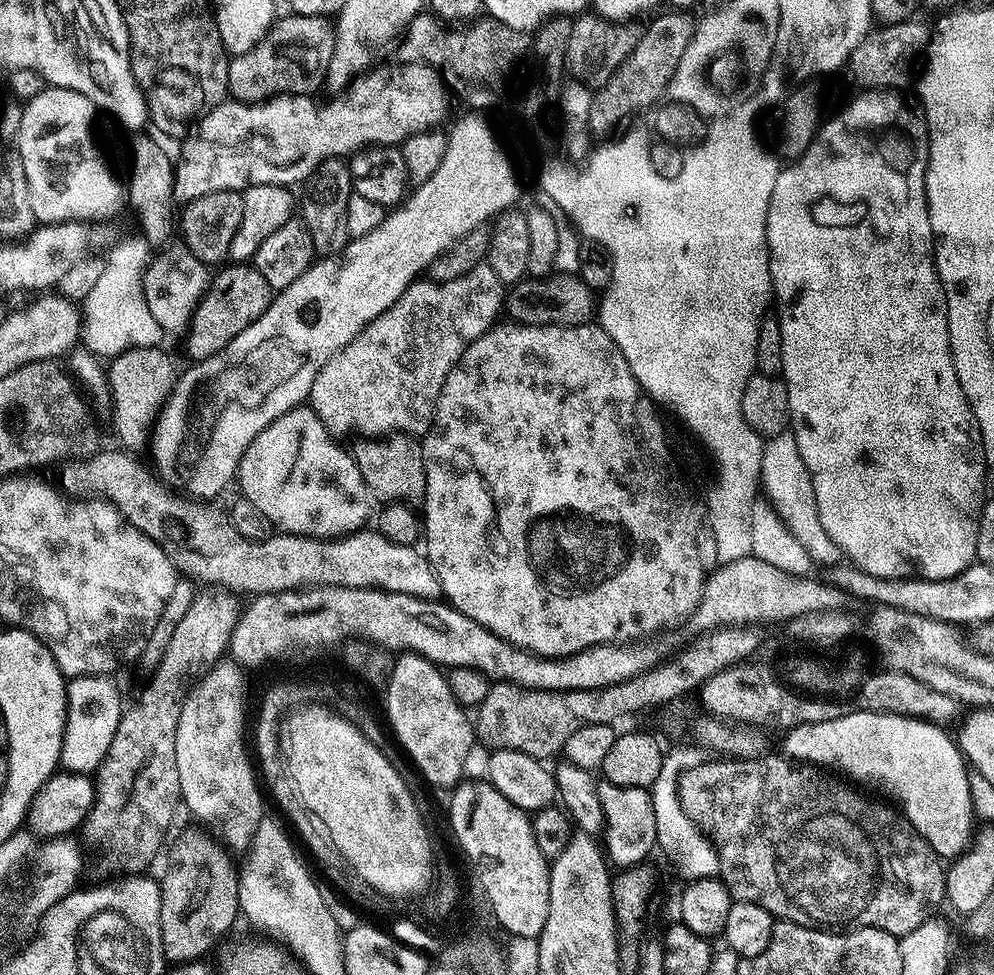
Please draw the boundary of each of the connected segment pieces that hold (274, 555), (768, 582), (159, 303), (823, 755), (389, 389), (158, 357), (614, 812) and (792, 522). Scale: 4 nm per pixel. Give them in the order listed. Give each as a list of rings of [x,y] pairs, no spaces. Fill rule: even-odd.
[[[97,450],[93,456],[85,456],[83,460],[67,461],[59,469],[59,491],[68,498],[99,498],[117,508],[129,524],[150,537],[164,551],[181,577],[191,578],[204,586],[221,586],[237,594],[252,592],[253,597],[265,596],[267,592],[290,592],[318,584],[343,588],[379,588],[382,592],[410,594],[423,600],[434,600],[441,595],[440,583],[427,555],[415,547],[407,548],[390,542],[379,530],[361,530],[335,538],[273,534],[264,540],[247,540],[238,534],[238,530],[234,530],[231,519],[225,513],[223,516],[218,509],[212,508],[216,506],[208,502],[195,502],[190,498],[182,500],[178,497],[181,495],[169,490],[151,471],[148,473],[138,464],[132,457],[135,455],[124,450],[104,451]]]
[[[754,555],[740,558],[738,562],[720,564],[704,583],[704,594],[690,617],[690,624],[696,630],[711,630],[721,626],[758,626],[766,620],[787,622],[798,614],[830,608],[841,609],[845,605],[843,602],[846,601],[846,593],[843,588],[831,583],[822,584],[811,578],[808,574],[790,576]]]
[[[182,242],[166,245],[157,256],[155,253],[149,259],[144,268],[144,297],[146,306],[150,306],[150,315],[154,317],[154,322],[158,322],[165,333],[183,333],[209,283],[209,265],[202,263]]]
[[[848,710],[842,718],[830,718],[830,722],[814,722],[787,729],[783,733],[783,755],[793,762],[823,766],[828,770],[837,768],[838,771],[845,772],[864,784],[873,784],[874,787],[881,788],[889,796],[889,801],[897,800],[892,802],[898,805],[902,815],[914,826],[916,833],[934,849],[937,856],[957,858],[967,851],[974,835],[969,769],[957,741],[953,737],[951,740],[939,728],[941,727],[937,723],[918,720],[915,716]]]
[[[486,262],[479,264],[474,270],[470,270],[470,274],[466,274],[462,278],[441,281],[431,278],[414,280],[402,294],[402,298],[398,298],[398,302],[394,302],[394,306],[390,306],[390,310],[378,314],[378,318],[374,318],[374,322],[370,322],[364,327],[362,334],[358,334],[358,338],[354,338],[354,342],[350,342],[345,348],[338,350],[338,354],[334,354],[330,358],[330,362],[326,362],[326,366],[322,366],[322,370],[318,370],[310,397],[311,408],[318,414],[321,422],[328,427],[328,431],[333,434],[348,432],[351,428],[357,428],[360,434],[365,434],[370,438],[393,432],[403,432],[405,434],[427,432],[432,427],[432,419],[436,413],[436,403],[442,394],[442,386],[446,382],[446,376],[450,374],[451,368],[462,358],[462,354],[467,352],[472,341],[479,338],[483,332],[488,331],[497,323],[496,315],[501,315],[505,295],[506,285],[498,278],[498,274],[494,274],[494,270]]]
[[[157,346],[154,348],[131,348],[130,350],[126,350],[122,354],[118,354],[117,356],[111,357],[110,363],[112,365],[107,365],[106,368],[106,389],[108,388],[108,392],[112,395],[112,428],[116,431],[116,436],[121,440],[123,447],[128,450],[136,450],[132,448],[140,448],[145,447],[146,441],[149,439],[150,431],[152,430],[154,423],[156,421],[157,416],[160,415],[160,410],[164,406],[165,400],[167,400],[168,396],[172,392],[172,385],[176,383],[177,373],[175,371],[172,372],[172,360],[167,356],[166,353],[163,352],[163,347]]]
[[[601,779],[597,783],[598,798],[602,802],[604,815],[604,831],[602,833],[602,848],[607,859],[617,869],[625,870],[640,866],[657,847],[654,803],[651,801],[649,789],[634,786],[614,786],[610,781]]]
[[[789,430],[764,440],[760,476],[776,511],[809,552],[810,558],[817,565],[839,565],[845,559],[845,554],[838,542],[834,542],[834,538],[830,538],[830,534],[826,534],[826,529],[822,526],[822,518],[818,516],[818,502],[814,498],[812,475],[810,470],[806,470],[806,462],[802,462],[802,454],[798,454],[798,442],[793,432]]]

